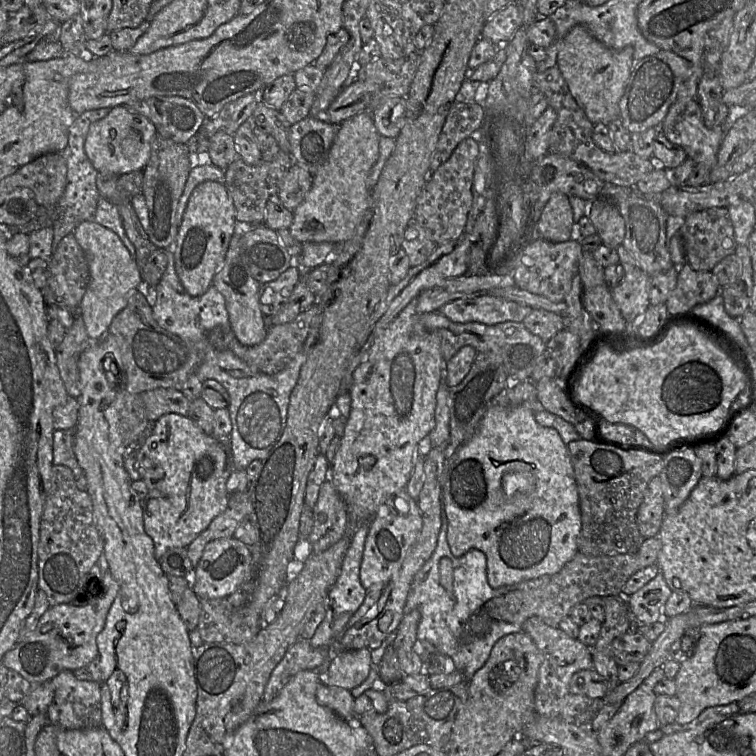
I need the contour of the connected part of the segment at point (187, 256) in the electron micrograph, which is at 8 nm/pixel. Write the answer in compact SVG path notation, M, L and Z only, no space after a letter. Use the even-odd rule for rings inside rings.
M208 180L194 188L173 247L176 272L189 295L201 296L213 285L213 278L223 266L229 242L238 225L236 209L224 183Z

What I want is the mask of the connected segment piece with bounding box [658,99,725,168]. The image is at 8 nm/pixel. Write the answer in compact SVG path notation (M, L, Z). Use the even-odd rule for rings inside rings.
M696 101L674 102L658 127L672 143L680 145L695 163L704 163L712 168L717 162L717 153L725 135L721 126L707 127L701 108Z

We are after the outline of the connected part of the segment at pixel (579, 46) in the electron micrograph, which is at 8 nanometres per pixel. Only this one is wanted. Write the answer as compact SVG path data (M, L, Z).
M575 25L564 37L557 66L577 104L593 123L607 125L619 119L619 100L635 61L633 48L614 50L597 40L583 25Z

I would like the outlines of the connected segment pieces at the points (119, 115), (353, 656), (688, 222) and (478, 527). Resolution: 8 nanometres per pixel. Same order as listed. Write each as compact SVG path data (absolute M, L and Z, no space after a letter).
M119 105L111 108L104 118L90 125L84 150L98 173L121 175L143 170L150 158L156 133L154 124L147 117L125 105Z
M331 646L331 660L322 682L351 691L368 677L371 667L371 650L368 648L337 653Z
M712 207L692 212L685 217L679 235L685 249L685 260L695 270L711 271L722 259L734 253L737 247L728 207Z
M529 405L516 407L490 406L487 409L474 434L466 444L458 449L455 461L448 466L443 491L443 509L448 520L447 541L451 553L457 558L471 549L477 549L484 553L487 561L487 581L493 589L542 576L552 576L558 573L578 551L577 540L582 526L581 511L567 445L555 429L541 426L536 422L534 412Z

